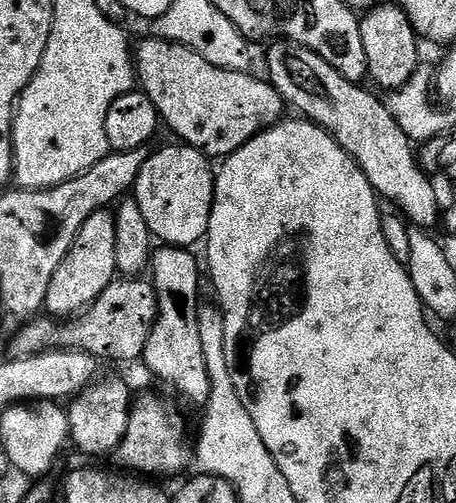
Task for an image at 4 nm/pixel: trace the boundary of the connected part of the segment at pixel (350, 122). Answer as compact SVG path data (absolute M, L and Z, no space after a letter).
M277 41L269 51L268 82L278 91L294 112L317 123L361 167L367 181L382 200L390 199L396 210L412 226L433 229L438 226L437 191L430 176L419 162L418 152L388 112L386 104L377 100L359 83L347 81L323 57L298 43Z

